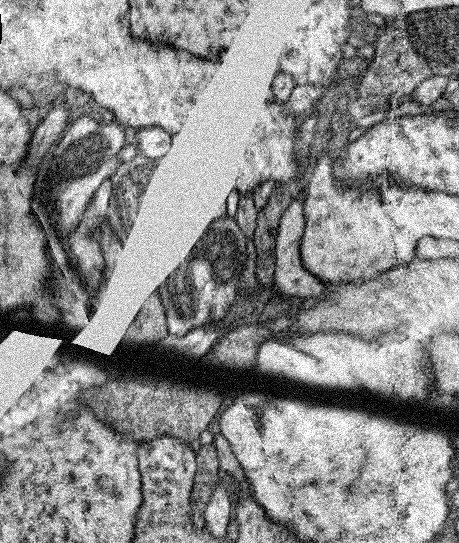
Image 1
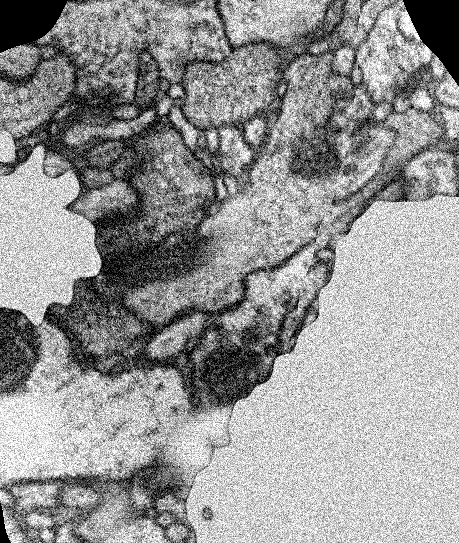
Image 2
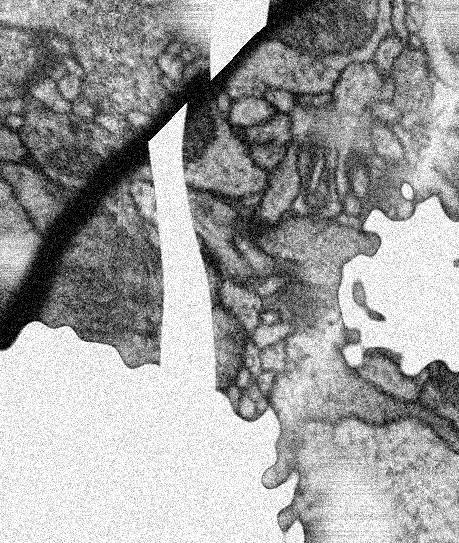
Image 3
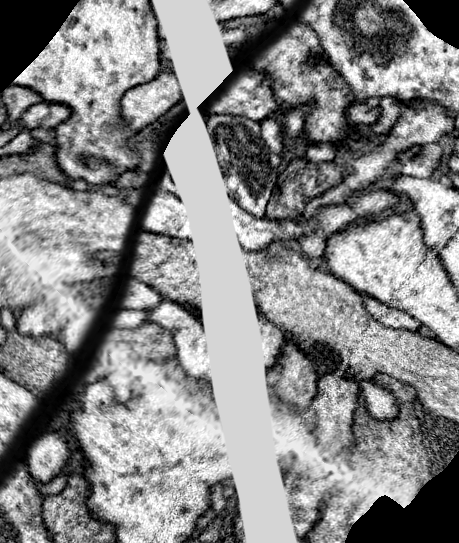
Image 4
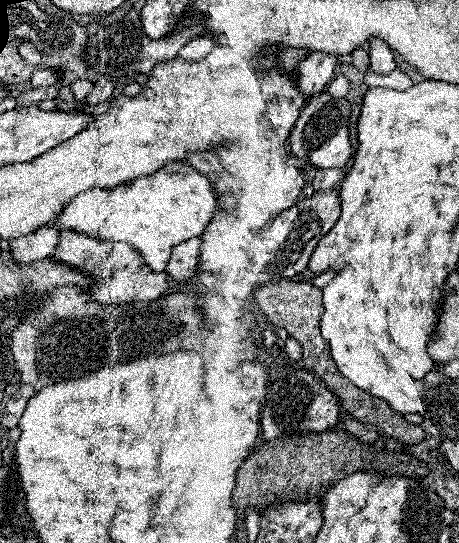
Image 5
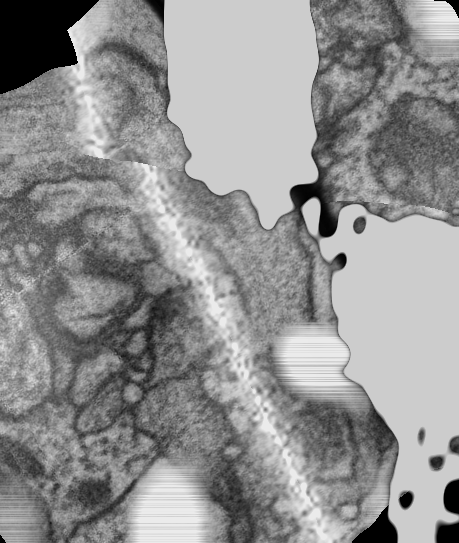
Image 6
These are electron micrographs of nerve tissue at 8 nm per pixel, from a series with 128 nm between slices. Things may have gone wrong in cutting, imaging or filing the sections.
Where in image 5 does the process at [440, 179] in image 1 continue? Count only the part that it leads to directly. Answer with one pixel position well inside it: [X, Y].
[20, 135]

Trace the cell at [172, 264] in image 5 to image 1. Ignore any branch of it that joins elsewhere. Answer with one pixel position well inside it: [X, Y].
[293, 281]

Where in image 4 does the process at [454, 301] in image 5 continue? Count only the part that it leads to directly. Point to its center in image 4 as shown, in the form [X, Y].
[42, 223]

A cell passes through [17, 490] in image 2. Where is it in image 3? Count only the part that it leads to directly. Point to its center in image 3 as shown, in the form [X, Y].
[5, 145]

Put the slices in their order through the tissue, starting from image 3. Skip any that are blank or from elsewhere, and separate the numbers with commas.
3, 2, 6, 4, 1, 5

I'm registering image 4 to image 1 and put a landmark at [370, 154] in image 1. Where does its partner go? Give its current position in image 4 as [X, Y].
[451, 209]

